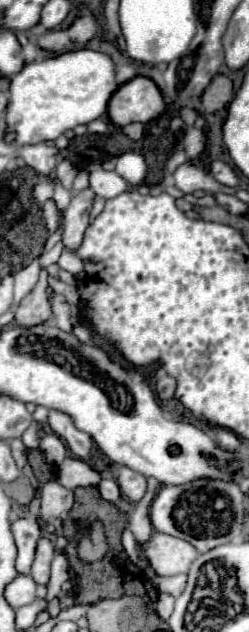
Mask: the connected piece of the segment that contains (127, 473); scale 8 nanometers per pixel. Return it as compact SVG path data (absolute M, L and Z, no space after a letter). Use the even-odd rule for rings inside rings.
M122 467L118 471L118 485L120 485L120 491L124 497L128 497L130 501L140 501L146 493L146 477L142 473L136 473L128 467Z

